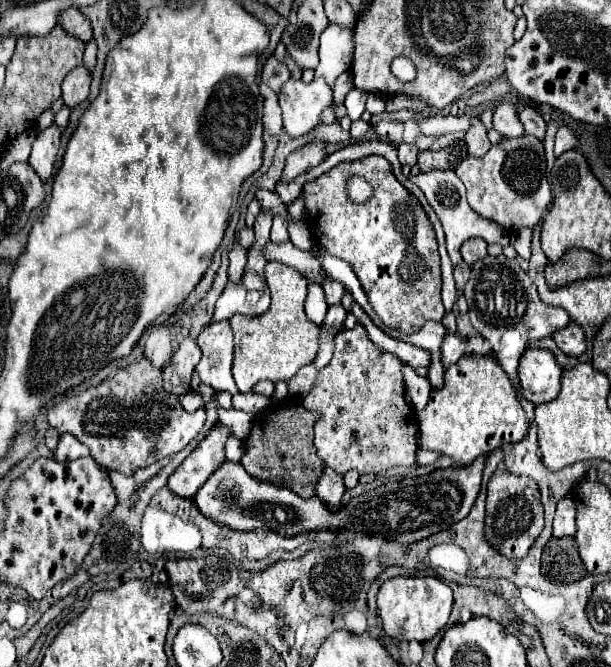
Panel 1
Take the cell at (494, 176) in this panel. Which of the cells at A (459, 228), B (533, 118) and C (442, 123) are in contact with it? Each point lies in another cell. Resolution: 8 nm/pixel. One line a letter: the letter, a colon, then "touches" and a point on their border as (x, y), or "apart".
A: touches (473, 209)
B: touches (533, 136)
C: apart

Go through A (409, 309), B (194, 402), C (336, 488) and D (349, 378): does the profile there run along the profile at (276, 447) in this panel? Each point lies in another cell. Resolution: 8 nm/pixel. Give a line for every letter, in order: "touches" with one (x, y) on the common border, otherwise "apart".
A: apart
B: apart
C: touches (317, 481)
D: touches (314, 431)

